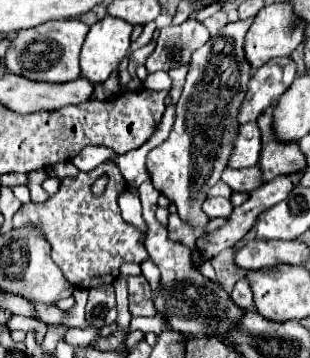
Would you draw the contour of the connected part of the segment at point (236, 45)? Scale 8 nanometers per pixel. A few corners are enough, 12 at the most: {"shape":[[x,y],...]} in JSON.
{"shape":[[252,19],[192,55],[154,187],[202,237],[252,67]]}

